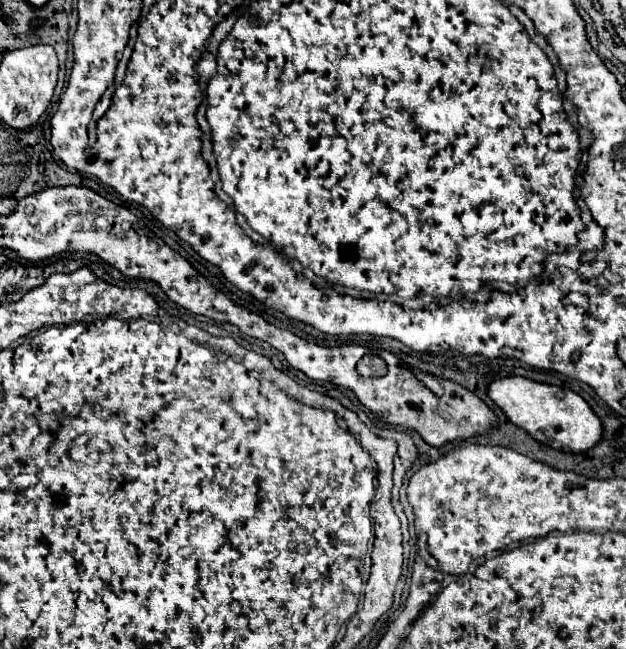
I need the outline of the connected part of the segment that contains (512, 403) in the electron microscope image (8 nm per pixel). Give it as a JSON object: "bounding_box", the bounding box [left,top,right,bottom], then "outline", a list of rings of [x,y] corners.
{"bounding_box":[488,377,602,451],"outline":[[[504,377],[488,385],[488,397],[504,411],[508,421],[524,429],[536,441],[568,451],[586,451],[596,445],[596,441],[602,439],[602,423],[590,405],[572,391],[562,391],[562,397],[556,393],[556,387],[526,377]]]}

